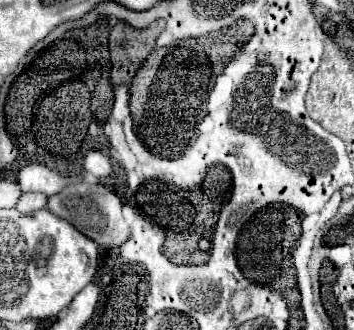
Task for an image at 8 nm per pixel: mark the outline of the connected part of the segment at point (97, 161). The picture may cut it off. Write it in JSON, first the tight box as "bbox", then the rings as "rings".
{"bbox":[83,150,111,178],"rings":[[[91,150],[87,156],[85,156],[85,162],[83,162],[85,170],[89,174],[93,174],[95,178],[107,178],[111,174],[111,162],[105,154],[97,152],[97,150]]]}

